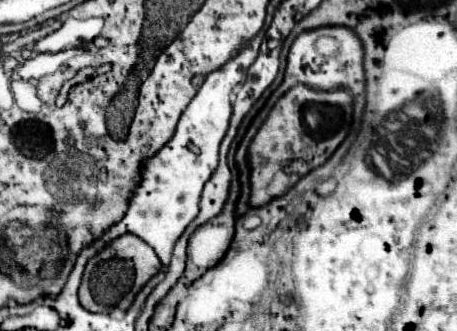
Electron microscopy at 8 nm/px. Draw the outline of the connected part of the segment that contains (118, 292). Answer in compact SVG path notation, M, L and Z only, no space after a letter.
M125 233L119 239L115 239L109 247L99 251L93 259L89 259L79 287L79 303L91 313L111 315L115 309L127 311L133 299L137 297L137 293L141 291L141 287L153 275L157 275L159 269L161 269L161 261L155 255L155 251L139 237Z

